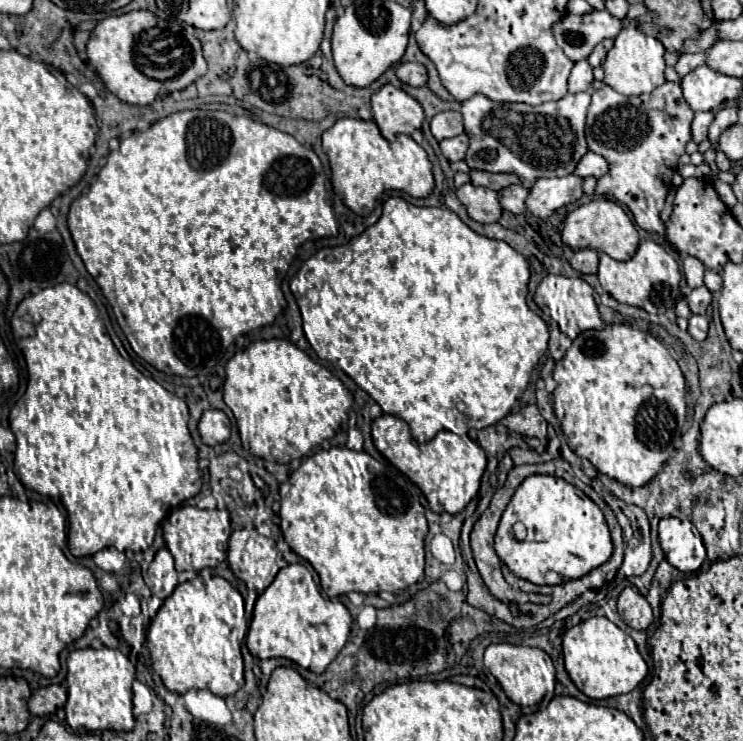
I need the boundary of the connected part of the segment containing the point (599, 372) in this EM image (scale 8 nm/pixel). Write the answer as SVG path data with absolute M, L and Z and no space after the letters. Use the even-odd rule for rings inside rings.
M607 325L599 331L583 331L565 357L553 369L557 383L553 391L553 409L569 447L589 459L595 469L629 487L647 485L663 463L681 447L681 429L685 425L685 381L677 361L665 345L653 335L629 325Z

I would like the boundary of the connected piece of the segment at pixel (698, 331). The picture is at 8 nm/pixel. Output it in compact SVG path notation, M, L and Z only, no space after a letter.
M691 315L689 317L689 333L695 341L703 341L707 337L709 319L705 315Z

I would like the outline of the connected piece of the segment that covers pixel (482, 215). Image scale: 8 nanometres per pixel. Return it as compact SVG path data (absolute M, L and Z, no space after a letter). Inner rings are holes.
M467 183L457 189L457 199L465 205L469 217L479 223L495 223L501 217L497 193L487 187L475 187Z

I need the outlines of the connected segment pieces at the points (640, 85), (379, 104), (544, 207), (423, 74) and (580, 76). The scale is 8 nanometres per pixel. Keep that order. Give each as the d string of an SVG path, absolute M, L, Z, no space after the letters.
M627 27L623 29L611 51L607 53L607 59L603 63L603 71L605 71L605 83L611 85L617 93L621 95L643 95L643 93L651 93L655 87L665 83L665 59L663 59L665 47L663 43L653 37L653 35L645 35L641 31L637 31L635 27Z
M389 83L371 95L371 113L387 141L393 141L399 133L411 135L413 131L421 129L425 117L417 99Z
M567 175L557 179L537 179L537 183L529 189L525 205L531 215L547 219L559 207L575 203L583 197L581 183L583 179L577 175Z
M401 63L395 73L401 83L411 87L421 87L427 83L427 69L421 63Z
M583 59L583 61L577 61L571 69L571 75L569 75L569 93L579 93L579 91L587 91L593 83L593 73L591 73L591 65Z

